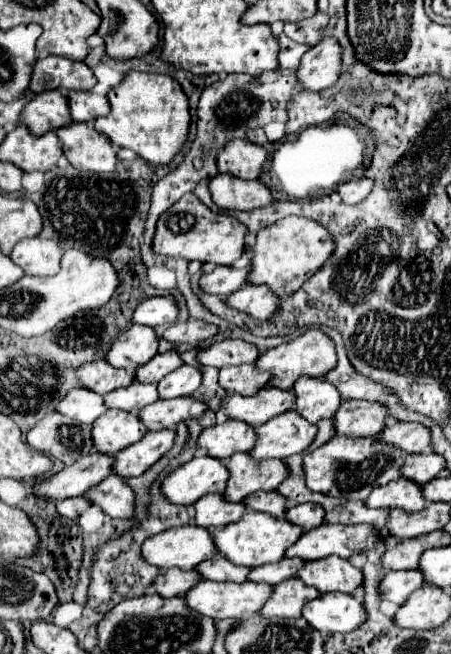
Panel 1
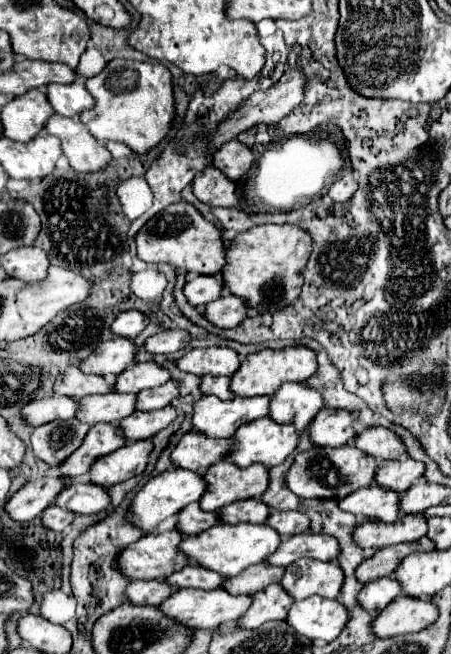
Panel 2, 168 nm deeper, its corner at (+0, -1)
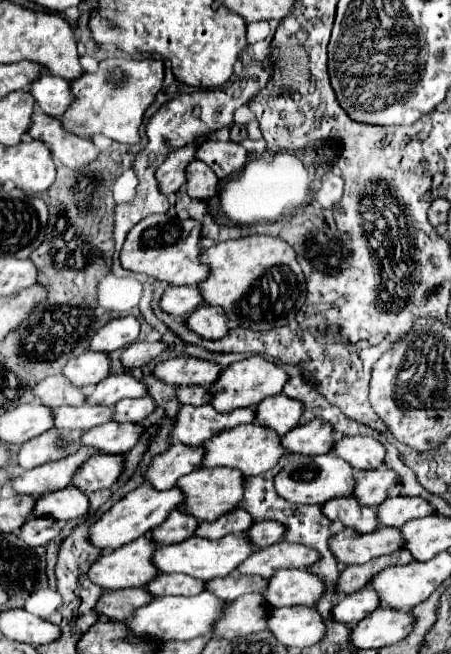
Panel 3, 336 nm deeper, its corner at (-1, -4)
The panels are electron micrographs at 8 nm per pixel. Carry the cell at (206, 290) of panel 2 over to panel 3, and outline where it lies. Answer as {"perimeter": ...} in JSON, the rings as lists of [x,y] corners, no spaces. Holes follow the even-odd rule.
{"perimeter":[[[184,285],[184,287],[168,287],[162,301],[162,309],[174,317],[188,319],[202,305],[202,293],[198,285]]]}

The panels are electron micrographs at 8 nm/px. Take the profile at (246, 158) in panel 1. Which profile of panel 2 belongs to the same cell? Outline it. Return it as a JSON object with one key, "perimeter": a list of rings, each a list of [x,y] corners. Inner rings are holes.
{"perimeter":[[[231,140],[229,144],[223,144],[213,156],[211,164],[219,168],[225,176],[231,180],[241,180],[241,176],[247,174],[247,170],[253,164],[253,152],[239,140]]]}

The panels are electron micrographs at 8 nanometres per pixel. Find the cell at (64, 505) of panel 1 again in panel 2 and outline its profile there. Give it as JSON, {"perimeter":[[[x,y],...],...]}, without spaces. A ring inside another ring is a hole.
{"perimeter":[[[49,506],[43,514],[41,514],[41,520],[43,520],[43,526],[49,528],[49,530],[55,530],[55,532],[65,532],[67,526],[73,522],[75,514],[65,510],[65,508],[59,508],[59,506]]]}

